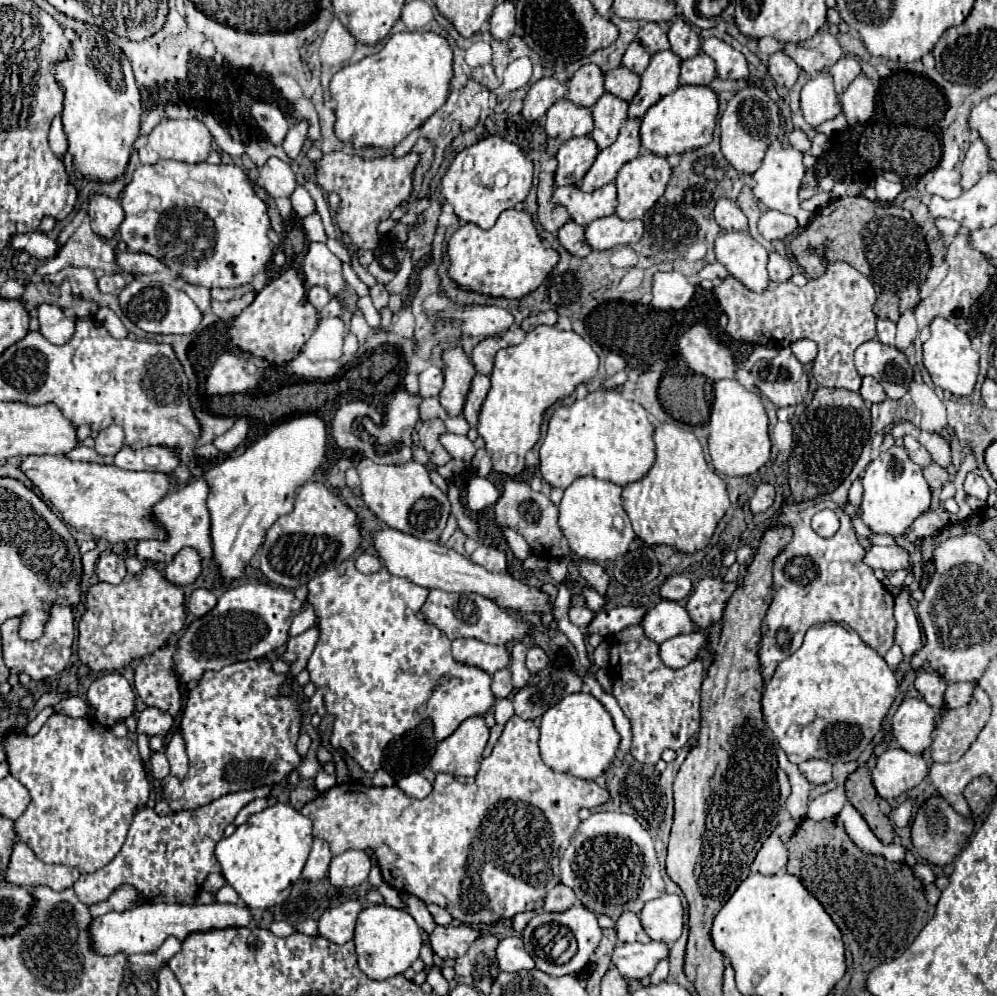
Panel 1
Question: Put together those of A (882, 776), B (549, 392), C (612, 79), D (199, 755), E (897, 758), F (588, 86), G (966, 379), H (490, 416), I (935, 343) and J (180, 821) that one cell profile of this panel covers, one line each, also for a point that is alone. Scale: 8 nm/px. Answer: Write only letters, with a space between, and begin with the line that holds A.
A E
B H
C
D
F
G I
J

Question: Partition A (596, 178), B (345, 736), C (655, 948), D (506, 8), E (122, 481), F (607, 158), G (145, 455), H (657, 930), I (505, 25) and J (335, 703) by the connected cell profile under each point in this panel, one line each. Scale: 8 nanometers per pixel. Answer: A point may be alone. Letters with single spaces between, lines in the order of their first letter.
A F
B J
C
D I
E
G
H

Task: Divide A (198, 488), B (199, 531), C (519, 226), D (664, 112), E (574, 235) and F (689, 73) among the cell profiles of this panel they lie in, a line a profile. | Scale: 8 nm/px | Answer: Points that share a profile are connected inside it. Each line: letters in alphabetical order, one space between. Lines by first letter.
A B
C
D
E
F

